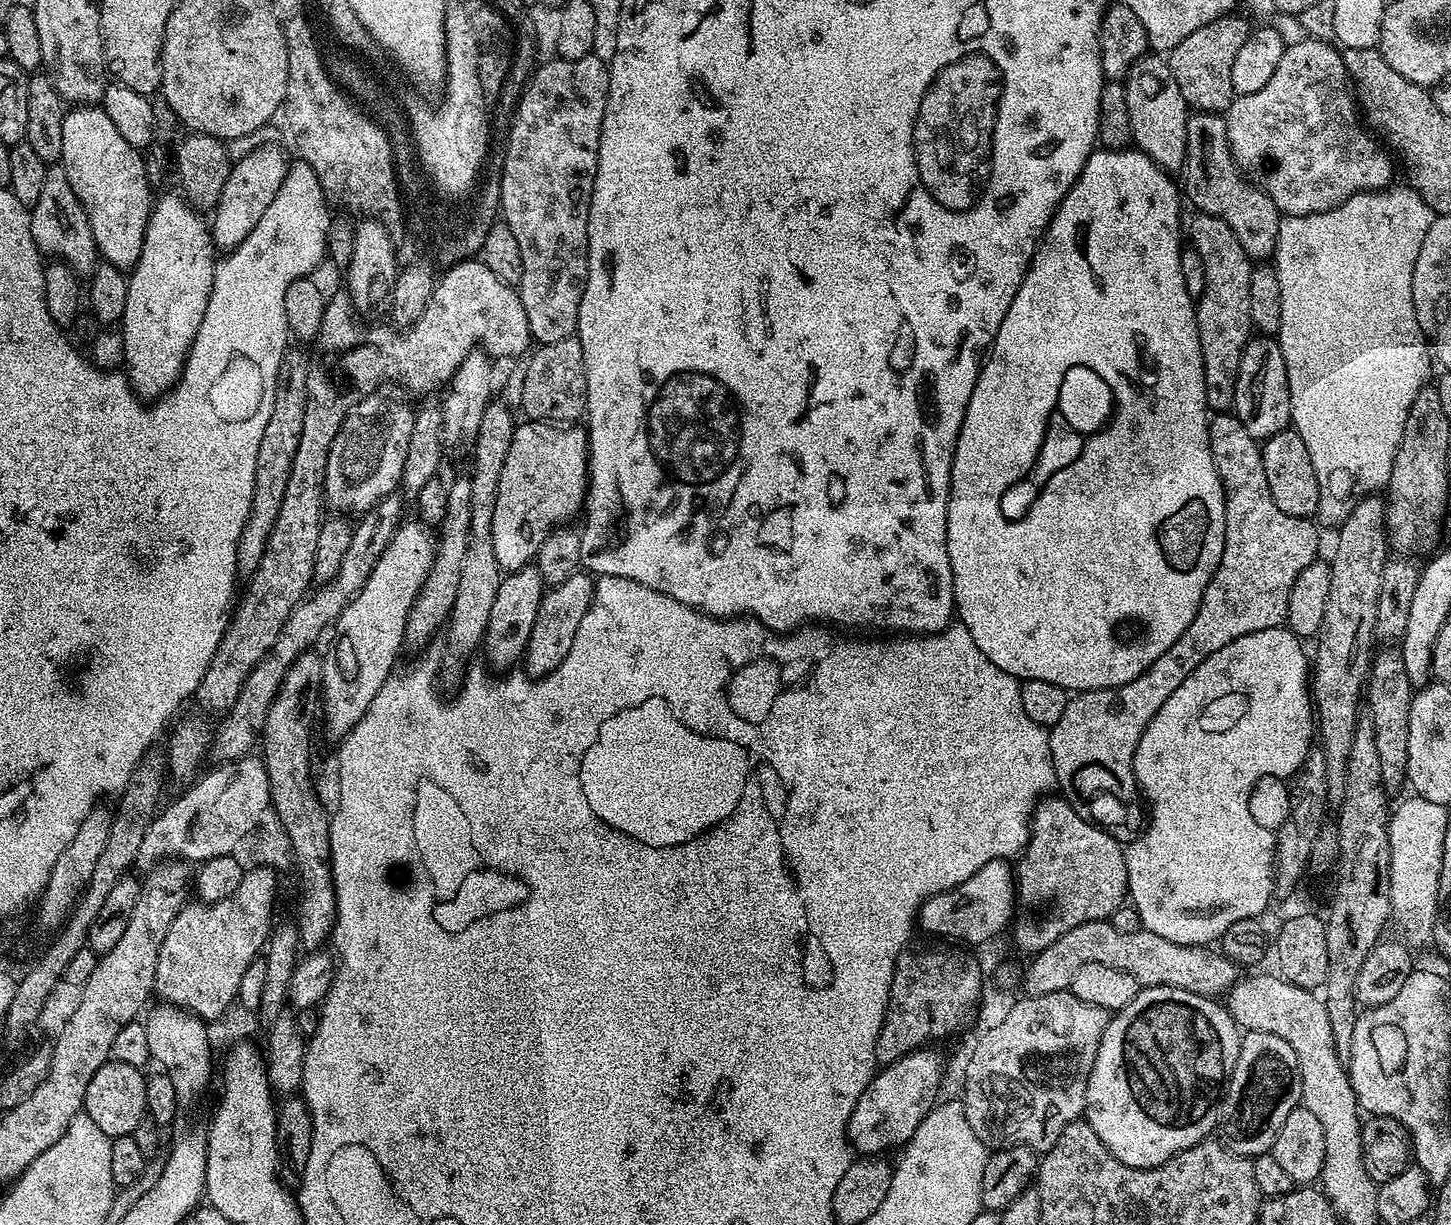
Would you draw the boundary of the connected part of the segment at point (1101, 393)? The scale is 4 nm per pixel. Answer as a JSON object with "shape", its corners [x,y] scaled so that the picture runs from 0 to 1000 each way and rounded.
{"shape":[[[777,119],[777,120],[773,120],[773,121],[762,121],[762,120],[759,120],[759,121],[758,121],[758,122],[757,122],[757,122],[753,122],[753,123],[753,123],[753,125],[751,125],[751,126],[751,126],[751,127],[750,127],[750,131],[749,131],[749,132],[748,132],[748,136],[748,136],[748,136],[747,136],[747,138],[746,138],[746,139],[746,139],[746,142],[745,142],[745,143],[744,143],[744,144],[744,144],[744,145],[743,145],[743,146],[742,146],[742,147],[742,147],[742,151],[740,151],[740,152],[739,152],[739,153],[739,153],[739,153],[738,153],[738,154],[737,154],[737,155],[737,155],[737,156],[736,156],[736,158],[735,158],[735,159],[734,159],[734,160],[733,160],[733,161],[733,161],[733,162],[732,162],[732,165],[731,165],[731,166],[731,166],[731,167],[730,167],[730,168],[729,168],[729,169],[728,169],[728,173],[727,173],[727,175],[726,175],[726,176],[726,176],[726,176],[725,176],[725,180],[724,180],[724,181],[723,181],[723,183],[722,183],[722,186],[722,186],[722,187],[721,187],[721,188],[720,188],[720,189],[720,189],[720,194],[719,194],[719,196],[717,196],[717,198],[717,198],[717,200],[716,200],[716,201],[715,201],[715,202],[714,202],[714,206],[713,206],[713,207],[713,207],[713,207],[712,207],[712,209],[711,209],[711,213],[711,213],[711,214],[710,214],[710,217],[709,217],[709,218],[708,218],[708,220],[708,220],[708,220],[707,220],[707,224],[706,224],[706,224],[706,224],[706,226],[705,226],[705,227],[704,227],[704,230],[704,230],[704,231],[703,231],[703,233],[702,233],[702,233],[702,233],[702,240],[699,240],[699,247],[696,247],[696,253],[693,253],[693,260],[691,260],[691,266],[688,266],[688,273],[687,273],[687,273],[686,273],[686,274],[686,274],[686,276],[684,276],[684,278],[684,278],[684,279],[683,279],[683,282],[682,282],[682,283],[682,283],[682,284],[681,284],[681,285],[680,285],[680,287],[680,287],[680,293],[679,293],[679,294],[678,294],[678,295],[677,295],[677,296],[676,296],[676,299],[675,299],[675,304],[675,304],[675,305],[674,305],[674,309],[673,309],[673,309],[673,309],[673,311],[672,311],[672,312],[671,312],[671,322],[669,322],[669,328],[668,328],[668,329],[667,329],[667,331],[666,331],[666,331],[666,331],[666,338],[665,338],[665,339],[664,339],[664,340],[664,340],[664,341],[663,341],[663,348],[662,348],[662,349],[662,349],[662,353],[661,353],[661,354],[660,354],[660,358],[660,358],[660,358],[659,358],[659,367],[658,367],[658,367],[657,367],[657,374],[657,374],[657,375],[656,375],[656,396],[655,396],[655,397],[655,397],[655,400],[654,400],[654,401],[653,401],[653,419],[653,419],[653,420],[652,420],[652,452],[655,452],[655,465],[655,465],[655,466],[656,466],[656,474],[657,474],[657,475],[657,475],[657,488],[658,488],[658,489],[659,489],[659,495],[658,495],[658,497],[657,497],[657,500],[658,500],[658,502],[659,502],[659,503],[660,503],[660,504],[660,504],[660,506],[661,506],[661,509],[663,509],[663,509],[664,509],[664,510],[665,510],[665,511],[666,511],[666,514],[669,514],[669,521],[671,521],[671,524],[672,524],[672,526],[673,526],[673,527],[674,527],[674,531],[677,531],[677,534],[680,534],[680,537],[682,537],[682,540],[685,540],[685,544],[688,544],[688,547],[693,547],[693,550],[696,550],[696,551],[697,551],[697,552],[700,552],[700,553],[700,553],[700,554],[701,554],[701,555],[702,555],[702,556],[704,556],[704,557],[705,557],[705,556],[707,556],[707,555],[712,555],[712,554],[713,554],[713,553],[718,553],[718,557],[726,557],[726,560],[729,560],[729,561],[730,561],[730,562],[732,562],[732,562],[733,562],[733,564],[734,564],[734,565],[735,565],[735,566],[737,566],[737,567],[741,567],[741,566],[742,566],[742,565],[751,565],[751,564],[751,564],[751,563],[759,563],[759,562],[760,562],[760,562],[770,562],[770,561],[771,561],[771,560],[776,560],[776,557],[782,557],[782,553],[784,553],[784,550],[787,550],[787,549],[788,549],[788,549],[788,549],[788,548],[789,548],[789,547],[790,547],[790,546],[791,546],[791,544],[793,544],[793,543],[794,543],[794,541],[795,541],[795,540],[796,540],[796,539],[797,539],[797,538],[798,538],[798,537],[801,537],[801,534],[804,534],[804,531],[806,531],[806,527],[809,527],[809,524],[812,524],[812,521],[815,521],[815,518],[815,518],[815,517],[816,517],[816,515],[817,515],[817,514],[817,514],[817,511],[820,511],[820,508],[823,508],[823,501],[826,501],[826,495],[826,495],[826,494],[827,494],[827,492],[828,492],[828,491],[828,491],[828,485],[829,485],[829,484],[830,484],[830,482],[830,482],[830,482],[831,482],[831,478],[832,478],[832,478],[833,478],[833,476],[833,476],[833,475],[834,475],[834,472],[837,472],[837,469],[837,469],[837,468],[838,468],[838,466],[839,466],[839,465],[839,465],[839,462],[840,462],[840,461],[841,461],[841,460],[841,460],[841,459],[842,459],[842,449],[843,449],[843,448],[844,448],[844,443],[844,443],[844,442],[845,442],[845,413],[844,413],[844,412],[844,412],[844,398],[843,398],[843,397],[842,397],[842,393],[841,393],[841,393],[841,393],[841,388],[840,388],[840,387],[839,387],[839,384],[839,384],[839,383],[838,383],[838,381],[837,381],[837,380],[837,380],[837,374],[836,374],[836,373],[835,373],[835,371],[835,371],[835,371],[834,371],[834,361],[833,361],[833,360],[833,360],[833,344],[833,344],[833,342],[834,342],[834,334],[833,334],[833,332],[833,332],[833,329],[832,329],[832,328],[831,328],[831,315],[830,315],[830,314],[830,314],[830,296],[829,296],[829,296],[828,296],[828,282],[828,282],[828,282],[827,282],[827,273],[826,273],[826,273],[826,273],[826,263],[825,263],[825,262],[824,262],[824,249],[824,249],[824,247],[823,247],[823,242],[822,242],[822,242],[821,242],[821,241],[820,241],[820,240],[817,240],[817,229],[817,229],[817,229],[816,229],[816,228],[815,228],[815,227],[815,227],[815,214],[814,214],[814,213],[813,213],[813,204],[814,204],[814,202],[815,202],[815,197],[813,197],[813,193],[814,193],[814,196],[815,196],[815,180],[814,180],[814,183],[813,183],[813,163],[814,163],[814,167],[815,167],[815,157],[814,157],[814,154],[813,154],[813,153],[813,153],[813,153],[812,153],[812,150],[811,150],[811,148],[810,148],[810,150],[810,150],[810,149],[809,149],[809,148],[808,148],[808,147],[810,147],[810,146],[808,146],[808,144],[808,144],[808,144],[807,144],[807,143],[806,143],[806,141],[804,141],[804,140],[803,140],[803,140],[802,140],[802,138],[801,138],[801,137],[799,137],[799,136],[798,136],[798,135],[797,135],[797,133],[796,133],[796,132],[795,132],[795,131],[794,131],[794,130],[793,130],[793,129],[792,129],[792,128],[791,128],[791,127],[790,127],[790,126],[790,126],[790,125],[789,125],[789,124],[787,124],[787,123],[785,123],[785,122],[784,122],[784,122],[783,122],[783,121],[782,121],[782,120],[780,120],[780,119]]]}

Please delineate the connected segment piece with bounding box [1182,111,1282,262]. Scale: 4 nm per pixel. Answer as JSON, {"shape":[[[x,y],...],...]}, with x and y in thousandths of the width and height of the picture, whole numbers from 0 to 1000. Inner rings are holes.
{"shape":[[[825,91],[819,94],[817,100],[815,144],[815,157],[818,166],[819,163],[824,173],[842,178],[842,181],[850,188],[853,198],[856,198],[856,204],[859,204],[861,212],[874,214],[879,210],[884,175],[881,168],[878,168],[878,165],[868,154],[868,151],[855,140],[848,122],[843,94]]]}

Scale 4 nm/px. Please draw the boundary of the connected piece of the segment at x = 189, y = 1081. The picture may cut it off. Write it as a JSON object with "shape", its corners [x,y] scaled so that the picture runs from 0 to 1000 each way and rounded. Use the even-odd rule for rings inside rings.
{"shape":[[[110,818],[108,820],[108,823],[103,822],[98,833],[101,841],[103,860],[105,866],[108,865],[111,869],[110,872],[114,876],[115,883],[119,885],[122,899],[125,902],[132,901],[143,890],[143,884],[146,882],[146,852],[143,850],[144,837],[138,830],[127,825],[126,823],[121,823],[119,820]]]}

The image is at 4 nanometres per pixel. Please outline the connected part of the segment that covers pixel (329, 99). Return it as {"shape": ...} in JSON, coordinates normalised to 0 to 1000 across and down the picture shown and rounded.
{"shape":[[[205,11],[199,16],[196,16],[195,20],[198,45],[198,66],[194,96],[196,95],[196,101],[201,110],[201,118],[204,120],[203,127],[216,136],[216,142],[219,142],[219,149],[222,149],[225,159],[229,164],[235,163],[241,170],[241,174],[251,173],[248,175],[260,180],[267,178],[263,170],[270,168],[270,165],[267,163],[272,163],[272,155],[274,153],[271,115],[267,115],[267,109],[253,95],[254,91],[237,75],[231,64],[229,66],[226,63],[226,56],[221,46],[221,39],[212,16]]]}

